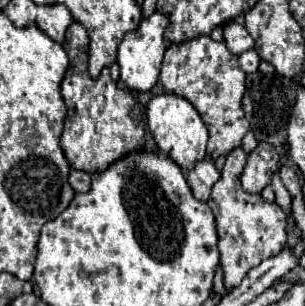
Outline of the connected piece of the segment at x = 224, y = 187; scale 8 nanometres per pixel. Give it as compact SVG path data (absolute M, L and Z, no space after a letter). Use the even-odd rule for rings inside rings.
M234 148L222 168L220 180L212 188L208 206L216 216L220 266L224 270L224 286L234 288L248 274L250 268L262 260L276 256L286 244L286 214L276 202L266 202L260 194L248 194L240 186L240 172L246 164L242 148Z

